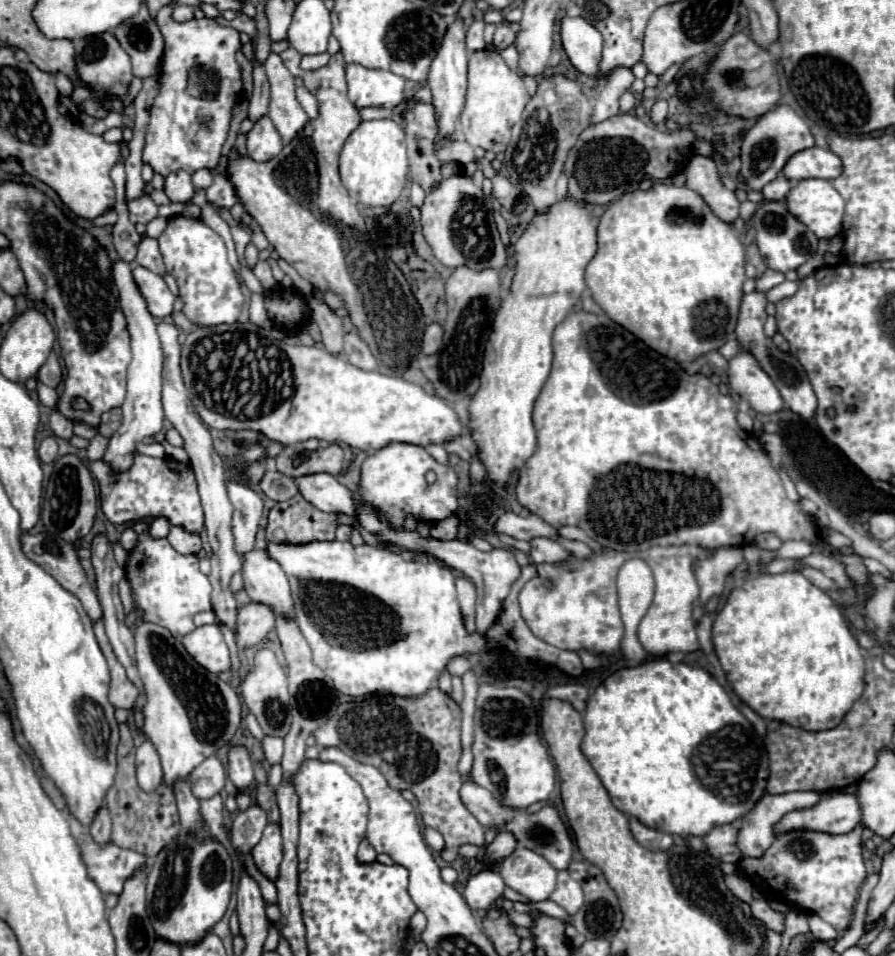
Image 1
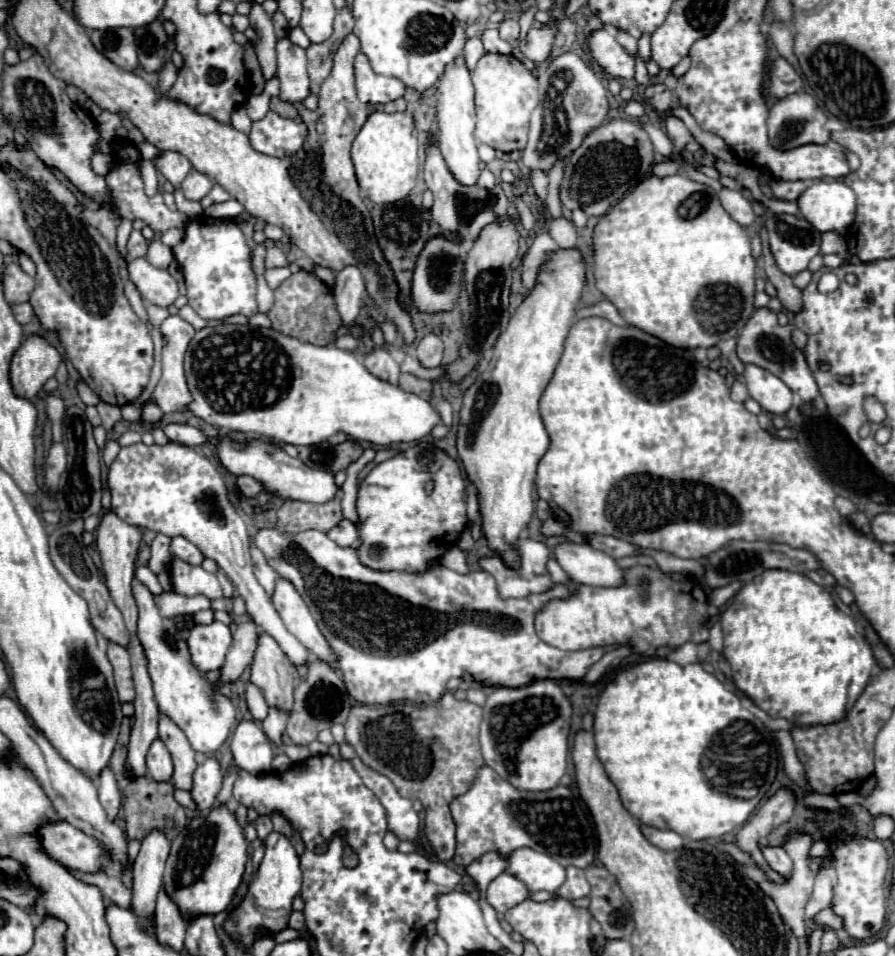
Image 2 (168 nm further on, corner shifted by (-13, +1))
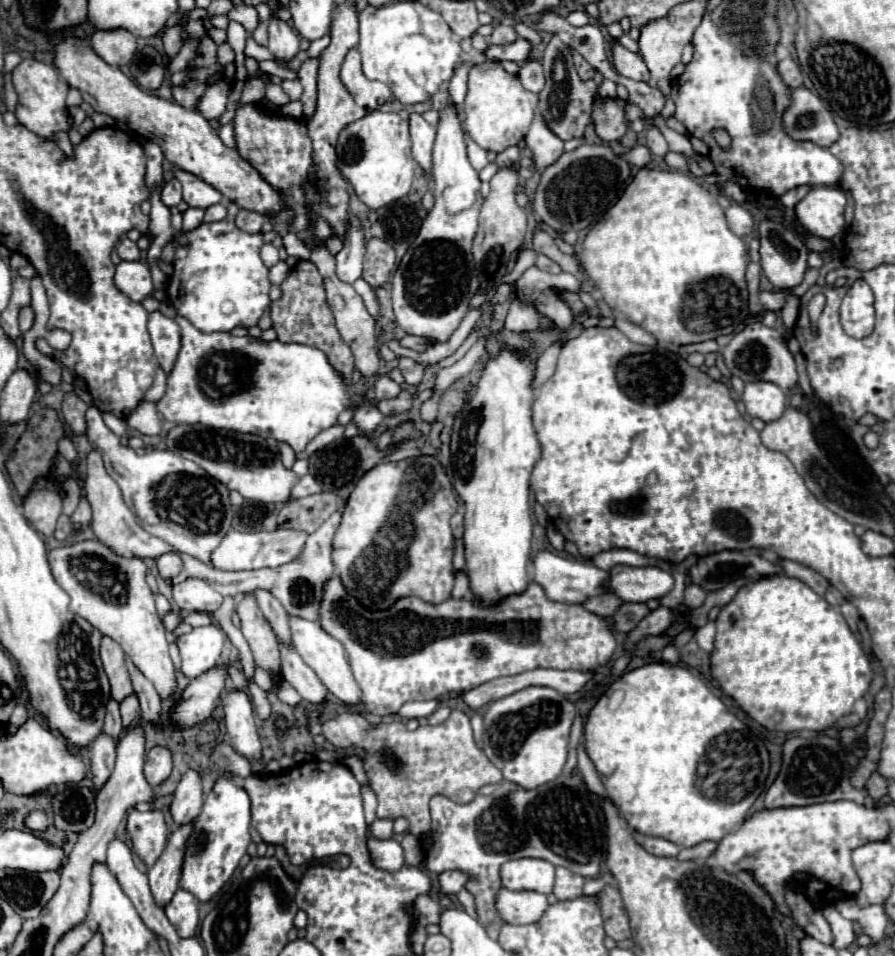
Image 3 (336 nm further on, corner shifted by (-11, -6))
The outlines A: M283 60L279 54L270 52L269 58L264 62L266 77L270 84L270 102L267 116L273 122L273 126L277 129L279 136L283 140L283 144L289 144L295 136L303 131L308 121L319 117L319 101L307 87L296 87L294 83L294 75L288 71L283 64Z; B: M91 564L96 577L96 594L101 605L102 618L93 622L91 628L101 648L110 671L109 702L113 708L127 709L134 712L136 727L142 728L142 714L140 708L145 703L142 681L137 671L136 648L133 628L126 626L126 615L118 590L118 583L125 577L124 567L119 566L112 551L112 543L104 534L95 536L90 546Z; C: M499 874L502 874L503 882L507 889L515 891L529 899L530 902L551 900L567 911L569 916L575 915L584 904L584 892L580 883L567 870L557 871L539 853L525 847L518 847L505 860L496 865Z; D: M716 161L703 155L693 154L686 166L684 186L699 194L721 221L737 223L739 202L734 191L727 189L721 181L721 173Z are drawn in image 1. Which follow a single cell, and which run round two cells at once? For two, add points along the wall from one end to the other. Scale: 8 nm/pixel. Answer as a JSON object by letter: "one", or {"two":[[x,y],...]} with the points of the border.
{"A":{"two":[[296,87],[296,101],[309,120]]},"B":{"two":[[102,618],[104,631],[115,657],[127,677],[139,690],[132,710]]},"C":{"two":[[558,871],[555,888],[548,896],[549,899]]},"D":"one"}

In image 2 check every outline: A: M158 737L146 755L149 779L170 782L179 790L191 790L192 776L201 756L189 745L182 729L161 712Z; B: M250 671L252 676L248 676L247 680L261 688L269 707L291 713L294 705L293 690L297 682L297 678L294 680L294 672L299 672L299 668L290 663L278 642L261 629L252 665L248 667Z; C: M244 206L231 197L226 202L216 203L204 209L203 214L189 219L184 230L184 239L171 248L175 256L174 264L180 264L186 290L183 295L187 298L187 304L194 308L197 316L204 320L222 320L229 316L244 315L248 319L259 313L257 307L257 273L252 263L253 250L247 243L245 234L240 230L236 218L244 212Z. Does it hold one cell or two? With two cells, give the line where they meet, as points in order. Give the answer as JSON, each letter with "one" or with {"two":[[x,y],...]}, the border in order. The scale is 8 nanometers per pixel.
{"A":{"two":[[159,738],[169,751],[172,763],[170,781]]},"B":"one","C":{"two":[[203,214],[212,217],[235,219]]}}

